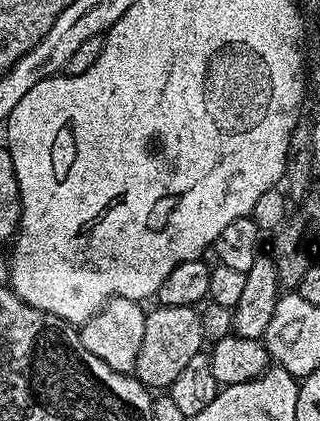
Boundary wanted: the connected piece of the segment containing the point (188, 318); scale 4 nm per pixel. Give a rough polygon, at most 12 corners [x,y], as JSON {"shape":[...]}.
{"shape":[[194,306],[145,314],[135,376],[165,391],[207,340]]}

